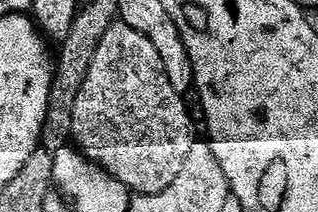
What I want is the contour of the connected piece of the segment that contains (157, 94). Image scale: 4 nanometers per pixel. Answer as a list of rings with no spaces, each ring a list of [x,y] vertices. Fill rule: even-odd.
[[[121,19],[115,20],[114,24],[108,27],[108,31],[104,31],[104,39],[100,39],[100,47],[96,47],[96,55],[92,55],[92,67],[88,67],[88,75],[84,75],[84,87],[80,87],[80,95],[76,95],[76,103],[72,107],[70,136],[82,156],[87,157],[95,165],[99,165],[104,171],[111,173],[117,181],[124,183],[127,189],[135,194],[159,193],[172,187],[176,175],[180,175],[180,167],[184,167],[184,159],[188,159],[196,140],[194,125],[196,125],[195,118],[191,117],[190,112],[186,109],[186,98],[176,91],[176,87],[172,87],[164,69],[164,59],[160,59],[160,51],[156,51],[156,47],[152,47],[152,39],[148,39],[148,35],[142,35],[140,31],[136,31],[136,27],[126,25]]]

